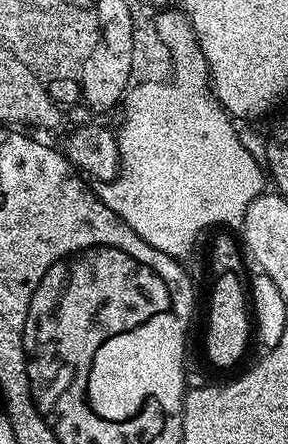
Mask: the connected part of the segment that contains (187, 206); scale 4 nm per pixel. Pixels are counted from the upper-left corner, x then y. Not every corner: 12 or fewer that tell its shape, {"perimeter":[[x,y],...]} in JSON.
{"perimeter":[[193,57],[145,85],[95,192],[163,255],[244,222],[262,162]]}

